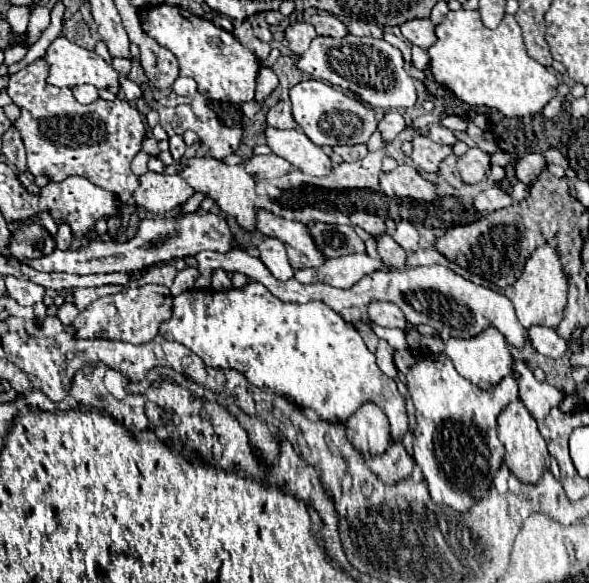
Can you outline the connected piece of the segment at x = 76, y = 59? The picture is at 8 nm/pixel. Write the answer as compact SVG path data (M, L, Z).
M56 37L48 49L46 49L46 55L44 55L50 71L48 71L48 77L46 77L46 83L50 85L56 85L56 87L74 87L74 85L82 85L82 83L90 83L98 89L104 89L104 87L118 87L120 85L120 77L116 77L116 71L112 69L110 63L106 63L104 59L100 59L94 51L88 51L88 49L82 49L78 47L76 43L68 41L66 37Z

